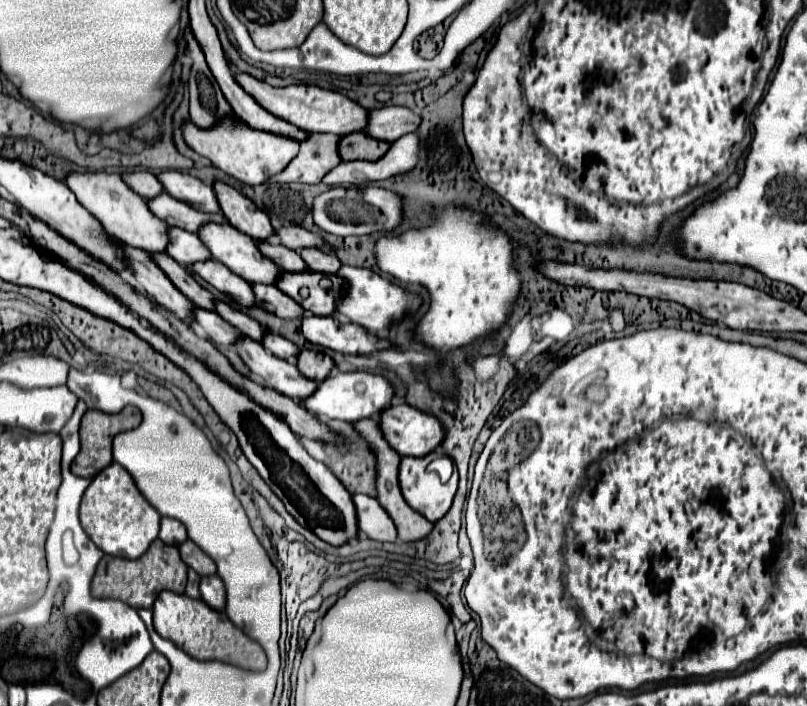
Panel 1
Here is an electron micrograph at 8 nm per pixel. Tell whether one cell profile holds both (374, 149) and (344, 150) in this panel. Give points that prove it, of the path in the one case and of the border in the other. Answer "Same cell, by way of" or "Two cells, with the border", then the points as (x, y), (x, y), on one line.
Same cell, by way of (359, 150)

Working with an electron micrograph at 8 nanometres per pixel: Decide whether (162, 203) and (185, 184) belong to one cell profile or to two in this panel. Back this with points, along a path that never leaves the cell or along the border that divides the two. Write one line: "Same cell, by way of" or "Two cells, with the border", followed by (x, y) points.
Two cells, with the border (164, 191), (173, 196), (173, 198), (195, 207), (199, 212), (212, 215), (217, 215), (221, 212)

